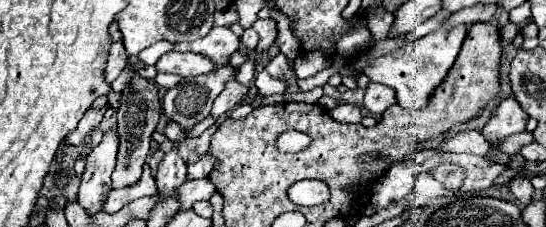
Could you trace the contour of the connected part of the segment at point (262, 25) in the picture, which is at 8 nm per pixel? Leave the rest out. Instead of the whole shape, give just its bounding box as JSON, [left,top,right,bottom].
[253,18,277,51]

